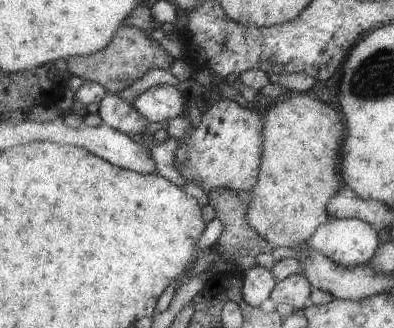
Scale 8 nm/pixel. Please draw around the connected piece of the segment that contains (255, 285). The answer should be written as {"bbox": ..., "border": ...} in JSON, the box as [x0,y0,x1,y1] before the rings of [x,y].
{"bbox":[242,265,275,307],"border":[[[261,265],[242,272],[244,280],[244,299],[253,307],[259,307],[261,302],[270,297],[275,288],[273,273]]]}

